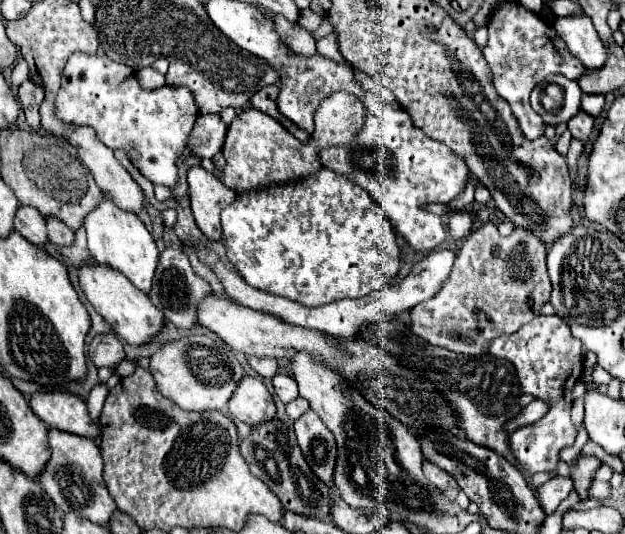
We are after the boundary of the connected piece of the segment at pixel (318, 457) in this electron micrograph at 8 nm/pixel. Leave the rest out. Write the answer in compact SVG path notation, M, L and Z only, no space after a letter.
M309 410L297 422L293 422L293 432L297 436L297 444L307 464L323 482L331 484L337 448L329 428L321 422L321 418L313 410Z

